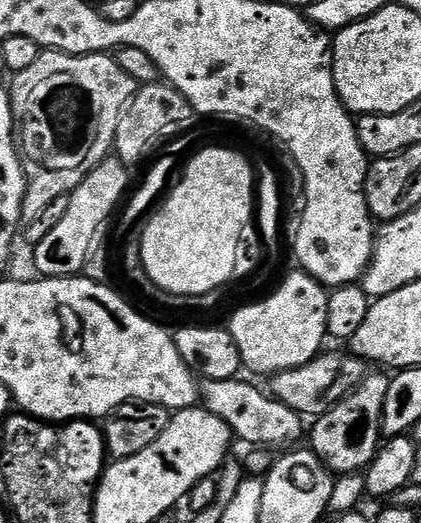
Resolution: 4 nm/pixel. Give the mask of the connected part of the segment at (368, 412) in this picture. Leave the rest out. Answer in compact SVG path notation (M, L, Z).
M374 370L371 376L370 373L363 375L362 381L350 395L313 421L314 429L308 432L309 447L330 467L331 472L338 476L347 476L349 472L365 473L376 458L384 440L382 411L389 385L390 376L385 371Z

